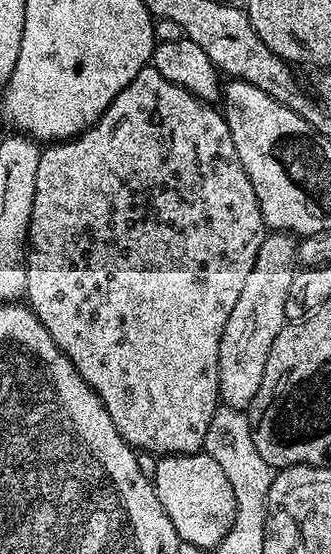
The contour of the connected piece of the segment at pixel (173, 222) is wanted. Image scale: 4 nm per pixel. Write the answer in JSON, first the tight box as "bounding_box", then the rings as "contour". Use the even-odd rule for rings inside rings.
{"bounding_box":[25,66,269,457],"contour":[[[145,66],[129,85],[105,109],[105,113],[93,126],[82,135],[76,135],[74,139],[65,139],[52,142],[44,146],[39,152],[39,164],[37,165],[37,189],[33,193],[33,213],[31,224],[27,230],[27,294],[25,296],[26,306],[30,307],[31,313],[37,317],[41,325],[45,325],[47,338],[55,342],[55,347],[61,349],[64,360],[70,363],[78,373],[79,378],[85,380],[88,387],[95,390],[95,397],[103,404],[103,410],[109,413],[111,425],[117,429],[120,440],[126,443],[128,448],[136,452],[147,452],[156,457],[165,455],[193,455],[203,451],[205,433],[209,433],[209,421],[213,421],[215,412],[221,406],[219,398],[219,346],[221,345],[221,333],[225,333],[225,321],[229,321],[229,313],[233,313],[233,305],[237,305],[237,297],[241,288],[245,286],[245,280],[253,270],[253,261],[257,261],[257,249],[261,249],[263,236],[268,234],[269,228],[261,217],[261,205],[257,205],[257,193],[253,193],[253,185],[241,165],[241,157],[237,157],[237,145],[233,145],[233,137],[229,133],[229,125],[223,119],[222,110],[215,111],[210,102],[197,98],[193,93],[181,89],[181,85],[173,85],[173,81],[165,81],[161,73],[153,66]]]}

